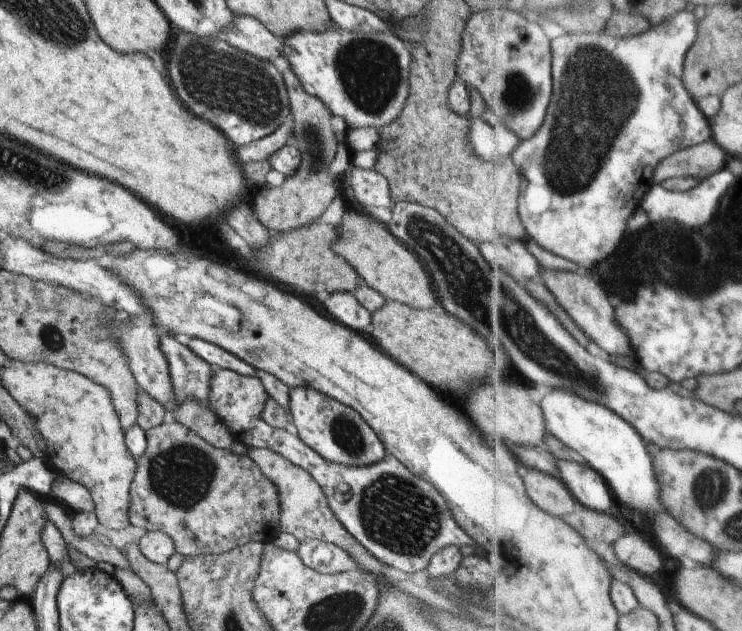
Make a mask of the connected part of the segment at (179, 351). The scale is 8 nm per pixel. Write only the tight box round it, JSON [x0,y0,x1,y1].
[159,333,213,409]

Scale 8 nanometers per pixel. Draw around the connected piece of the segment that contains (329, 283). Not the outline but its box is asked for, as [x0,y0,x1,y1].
[231,193,362,301]

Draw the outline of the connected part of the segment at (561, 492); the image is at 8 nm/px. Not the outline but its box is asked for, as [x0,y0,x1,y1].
[521,464,577,519]

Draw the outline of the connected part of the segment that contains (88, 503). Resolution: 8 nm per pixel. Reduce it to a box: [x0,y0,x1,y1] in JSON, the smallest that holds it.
[49,476,94,512]

